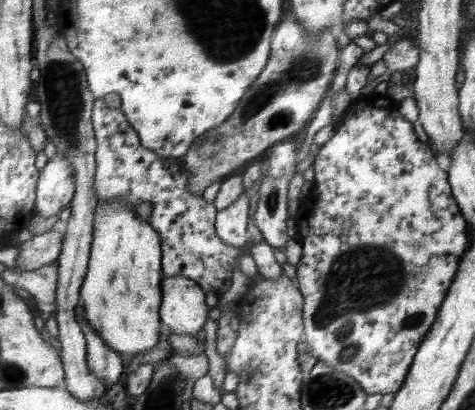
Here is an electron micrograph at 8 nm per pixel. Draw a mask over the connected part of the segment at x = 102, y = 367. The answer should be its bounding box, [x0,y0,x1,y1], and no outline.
[81,325,125,390]

